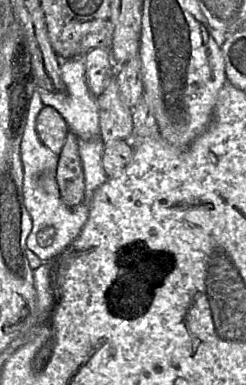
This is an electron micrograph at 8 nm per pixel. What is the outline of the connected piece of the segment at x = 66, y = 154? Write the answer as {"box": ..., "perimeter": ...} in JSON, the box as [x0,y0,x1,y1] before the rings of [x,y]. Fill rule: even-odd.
{"box":[56,131,85,207],"perimeter":[[[70,131],[59,154],[56,179],[66,206],[77,207],[84,200],[85,178],[78,150],[79,138]]]}

